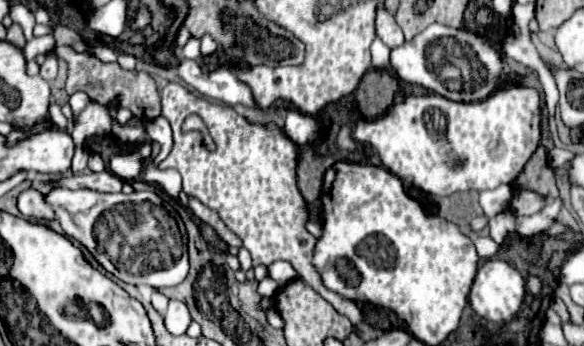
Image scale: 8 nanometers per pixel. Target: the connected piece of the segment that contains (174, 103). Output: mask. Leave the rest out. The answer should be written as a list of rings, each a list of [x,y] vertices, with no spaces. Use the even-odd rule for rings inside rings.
[[[168,84],[162,90],[162,116],[172,126],[174,146],[158,168],[176,168],[180,172],[182,190],[220,214],[224,224],[236,232],[244,248],[250,250],[254,266],[270,266],[278,260],[288,260],[300,278],[328,300],[336,312],[348,316],[352,324],[358,324],[362,320],[360,308],[352,300],[338,296],[338,292],[330,292],[322,284],[320,272],[314,268],[312,256],[316,238],[306,230],[308,212],[296,186],[296,154],[276,152],[276,126],[250,124],[240,114],[226,114],[224,104],[210,104],[206,98],[194,96],[180,84]],[[190,114],[198,114],[204,120],[210,136],[214,136],[216,151],[207,151],[199,132],[182,131],[182,122]]]

